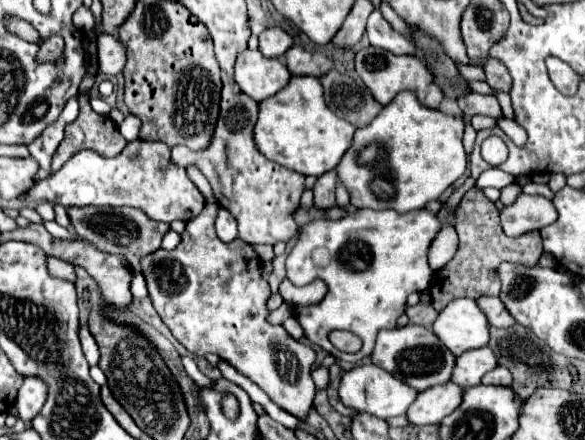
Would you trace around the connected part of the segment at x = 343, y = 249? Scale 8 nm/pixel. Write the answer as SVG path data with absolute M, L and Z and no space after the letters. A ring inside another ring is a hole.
M424 208L406 212L406 214L400 214L396 210L358 210L358 212L350 212L342 220L314 222L314 224L306 224L306 228L300 228L300 240L296 242L294 250L290 252L286 260L286 276L294 286L306 286L306 284L312 284L314 280L322 280L328 286L328 292L322 302L310 304L310 306L294 306L294 318L302 326L304 336L312 344L322 346L332 356L342 358L346 362L360 362L362 358L370 356L376 334L384 328L392 330L398 318L404 314L408 294L428 288L432 268L428 266L426 254L438 230L440 230L440 222L436 214ZM332 330L348 330L356 334L362 340L362 344L366 340L366 350L360 348L354 354L336 350L328 340L328 334Z

